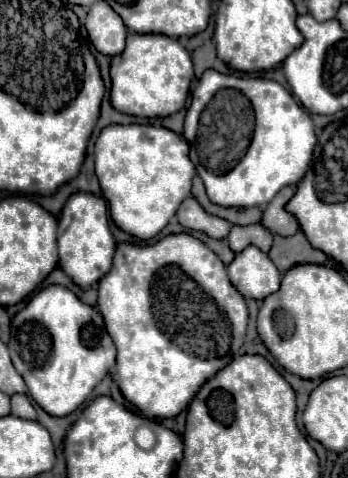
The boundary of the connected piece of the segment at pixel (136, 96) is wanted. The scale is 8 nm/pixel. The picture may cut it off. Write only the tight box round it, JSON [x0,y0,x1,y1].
[111,35,197,117]

